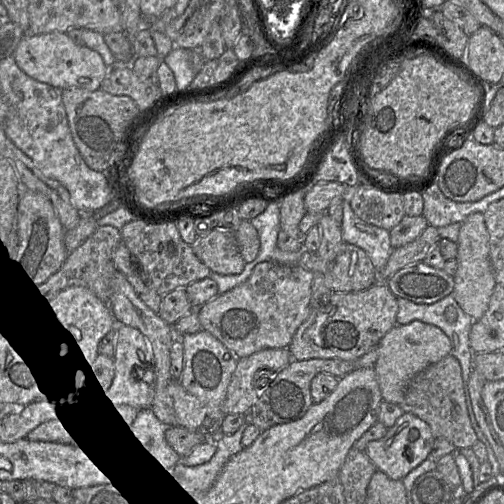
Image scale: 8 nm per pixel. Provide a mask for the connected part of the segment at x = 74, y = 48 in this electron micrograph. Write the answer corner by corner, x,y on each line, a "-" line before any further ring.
63,32
45,34
25,33
18,43
13,58
16,65
31,78
59,89
79,88
87,91
100,89
109,72
102,56
85,45
78,45

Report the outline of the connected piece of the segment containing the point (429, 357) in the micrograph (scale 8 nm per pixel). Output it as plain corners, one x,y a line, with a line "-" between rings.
421,321
406,325
395,325
377,345
379,357
374,366
381,389
382,399
393,404
404,400
410,380
431,364
451,354
449,337
437,326

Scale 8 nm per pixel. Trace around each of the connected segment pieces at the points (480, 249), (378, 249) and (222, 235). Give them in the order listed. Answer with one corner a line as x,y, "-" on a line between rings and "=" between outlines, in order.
472,213
461,223
456,244
458,268
454,276
454,290
451,295
466,314
474,320
479,320
488,310
490,298
497,284
490,262
489,234
483,213
=
344,200
342,240
363,249
376,271
382,270
394,249
390,243
389,231
361,220
352,210
349,200
=
213,229
204,237
197,237
191,245
195,255
212,271
220,275
238,275
245,267
235,232

